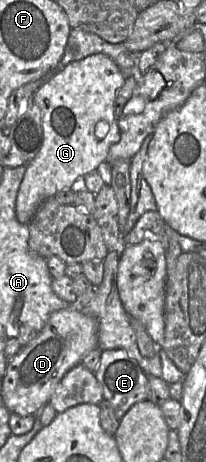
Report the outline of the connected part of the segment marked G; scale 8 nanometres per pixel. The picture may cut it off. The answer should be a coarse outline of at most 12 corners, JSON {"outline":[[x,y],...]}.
{"outline":[[73,61],[34,94],[42,146],[16,217],[73,188],[120,140],[119,66]]}

